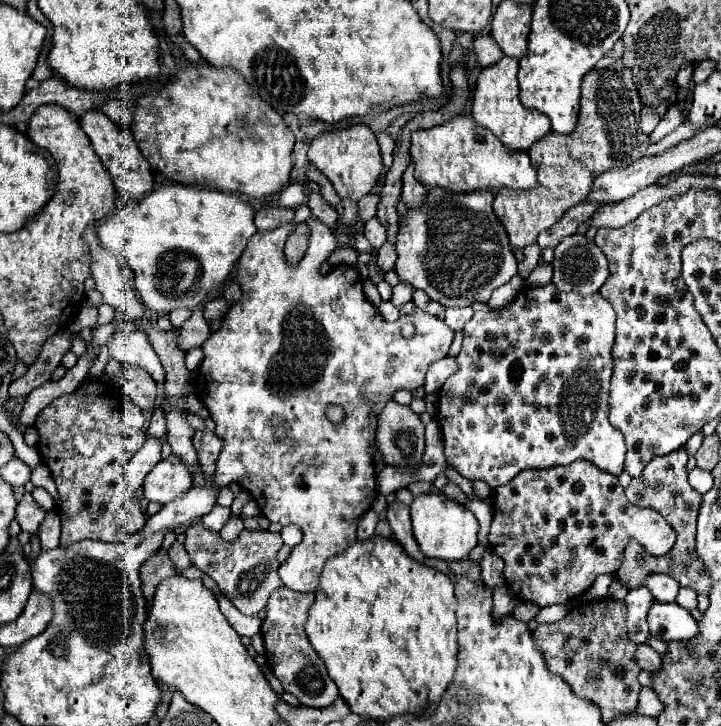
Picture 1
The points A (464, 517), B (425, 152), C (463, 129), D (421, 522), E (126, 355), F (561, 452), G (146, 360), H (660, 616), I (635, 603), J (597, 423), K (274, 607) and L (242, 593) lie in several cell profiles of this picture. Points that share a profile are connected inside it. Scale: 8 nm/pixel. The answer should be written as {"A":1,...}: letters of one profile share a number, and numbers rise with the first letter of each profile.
{"A":1,"B":2,"C":2,"D":1,"E":3,"F":4,"G":3,"H":5,"I":6,"J":4,"K":7,"L":8}

